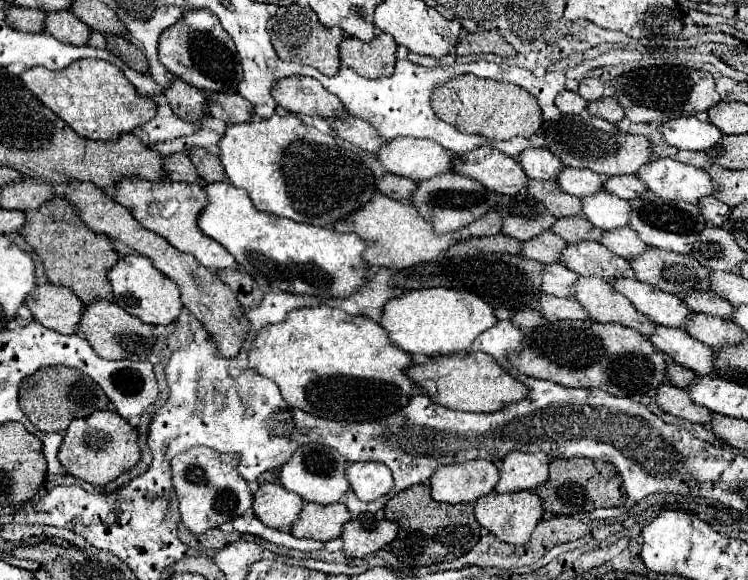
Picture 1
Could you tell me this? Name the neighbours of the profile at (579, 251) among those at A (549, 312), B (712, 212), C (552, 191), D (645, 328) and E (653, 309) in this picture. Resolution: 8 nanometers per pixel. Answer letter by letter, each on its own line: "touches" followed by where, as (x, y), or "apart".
A: apart
B: apart
C: apart
D: touches (594, 276)
E: touches (620, 276)

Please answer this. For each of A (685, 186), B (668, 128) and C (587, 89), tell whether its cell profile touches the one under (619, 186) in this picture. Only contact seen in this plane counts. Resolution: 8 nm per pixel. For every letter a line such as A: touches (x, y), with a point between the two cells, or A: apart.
A: touches (641, 181)
B: apart
C: apart

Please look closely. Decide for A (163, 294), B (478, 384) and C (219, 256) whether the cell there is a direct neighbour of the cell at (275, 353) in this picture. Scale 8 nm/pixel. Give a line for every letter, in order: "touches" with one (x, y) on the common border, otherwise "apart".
A: apart
B: touches (408, 376)
C: apart

